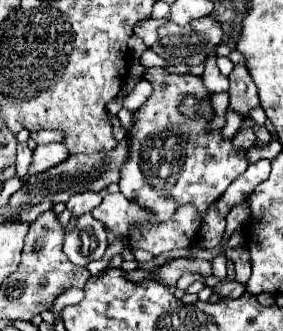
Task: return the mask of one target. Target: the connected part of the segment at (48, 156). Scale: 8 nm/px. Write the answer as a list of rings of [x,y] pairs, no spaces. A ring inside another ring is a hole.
[[[49,143],[49,145],[43,145],[43,147],[37,147],[33,151],[33,165],[29,169],[29,175],[23,177],[23,183],[31,177],[31,175],[37,175],[41,171],[47,171],[55,165],[59,165],[59,161],[65,161],[69,157],[67,153],[67,145],[63,143]]]

